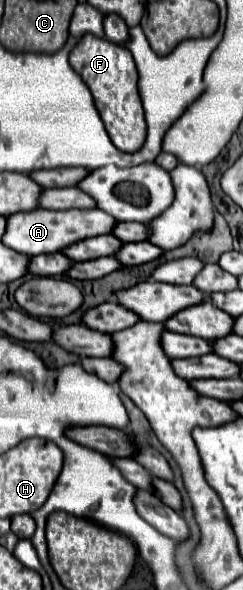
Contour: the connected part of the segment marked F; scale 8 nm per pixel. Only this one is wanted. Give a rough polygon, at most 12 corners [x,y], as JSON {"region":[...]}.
{"region":[[85,34],[69,64],[89,86],[111,142],[145,142],[131,52]]}

